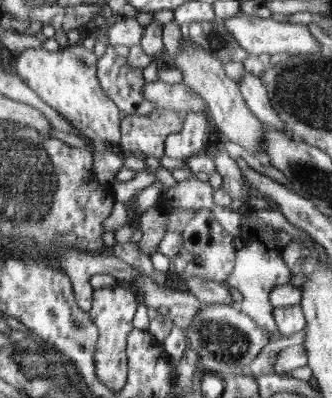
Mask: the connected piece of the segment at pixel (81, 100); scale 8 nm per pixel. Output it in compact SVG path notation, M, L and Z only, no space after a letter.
M81 43L57 51L48 51L44 47L26 48L24 52L18 52L16 72L50 108L54 108L78 130L80 137L89 138L91 142L97 138L110 142L112 149L120 151L120 114L116 104L100 87L94 52L87 50Z

